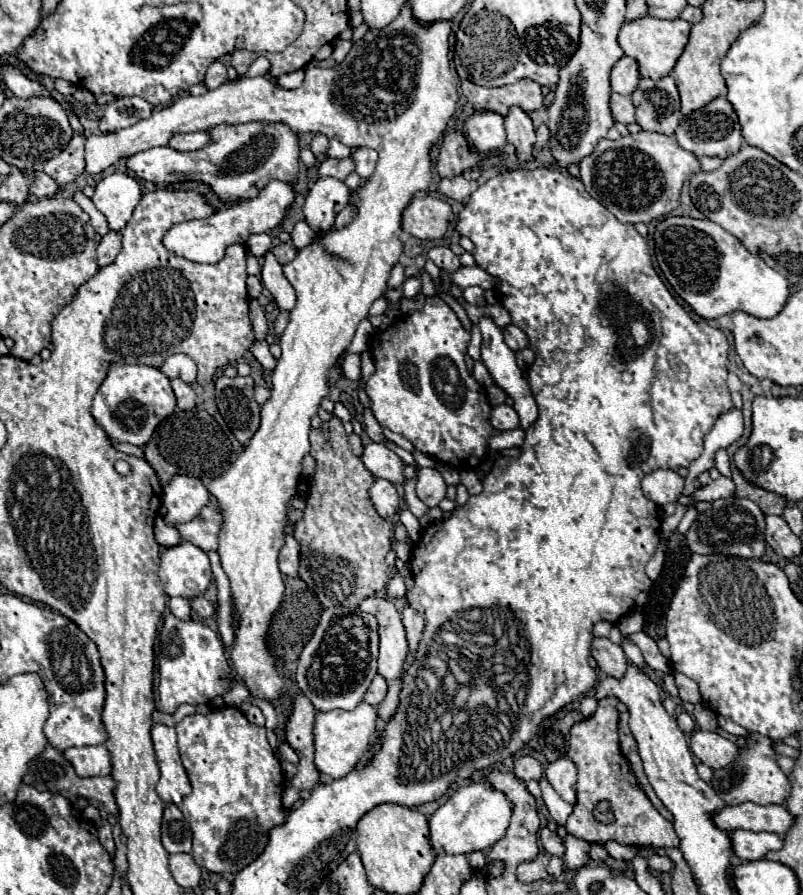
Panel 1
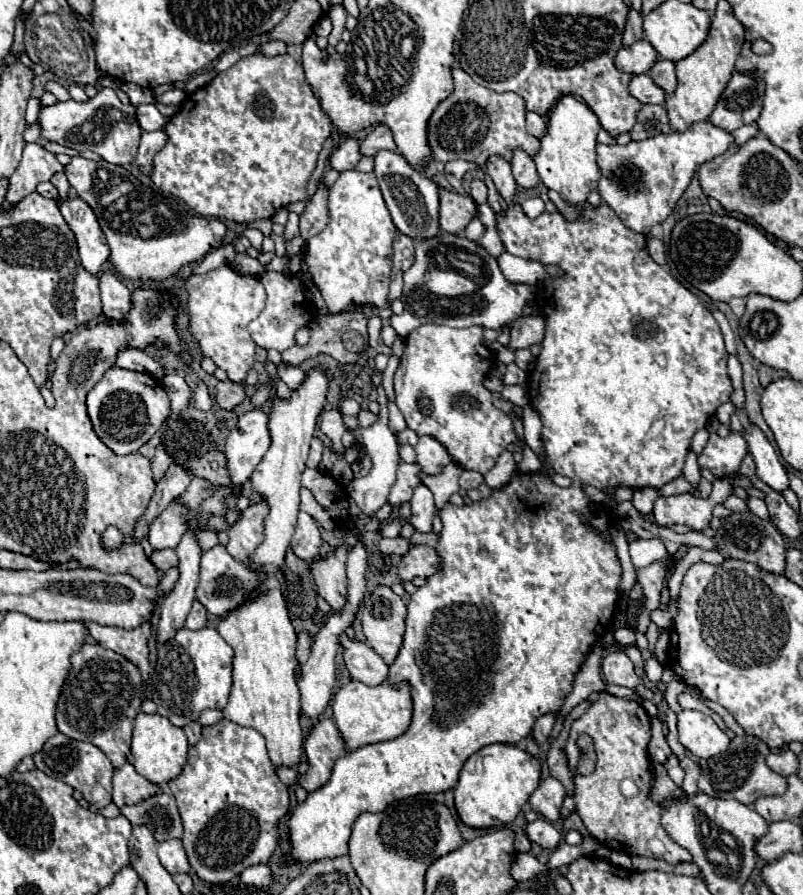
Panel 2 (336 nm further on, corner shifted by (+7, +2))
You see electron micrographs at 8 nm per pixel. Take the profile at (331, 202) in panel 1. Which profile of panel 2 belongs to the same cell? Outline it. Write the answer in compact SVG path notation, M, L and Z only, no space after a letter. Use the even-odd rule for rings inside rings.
M347 135L345 141L333 151L333 155L331 155L331 167L339 169L339 171L355 169L357 163L359 163L359 159L361 159L359 145L361 145L361 139L357 139L355 135Z

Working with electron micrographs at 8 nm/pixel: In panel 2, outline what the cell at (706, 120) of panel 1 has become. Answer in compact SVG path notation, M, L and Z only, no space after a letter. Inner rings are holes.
M733 71L733 77L727 83L709 121L727 131L755 123L761 115L763 93L765 85L761 85L761 77L757 77L757 73Z

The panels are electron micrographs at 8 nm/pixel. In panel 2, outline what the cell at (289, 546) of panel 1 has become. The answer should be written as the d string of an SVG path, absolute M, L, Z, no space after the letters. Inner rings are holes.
M299 513L299 521L293 533L293 541L291 541L291 549L295 551L297 557L305 559L305 561L313 561L315 557L319 557L319 549L321 549L321 533L319 527L315 523L315 519L307 513Z

